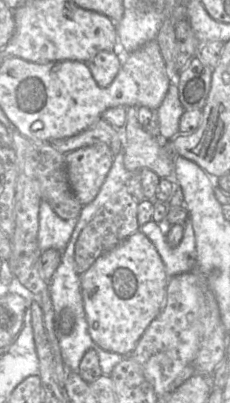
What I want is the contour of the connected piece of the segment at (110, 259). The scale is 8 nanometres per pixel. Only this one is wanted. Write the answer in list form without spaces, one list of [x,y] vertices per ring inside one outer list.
[[[139,230],[98,257],[80,279],[90,337],[104,350],[130,355],[166,301],[170,277],[155,245]]]

